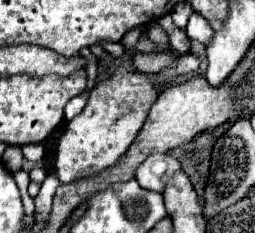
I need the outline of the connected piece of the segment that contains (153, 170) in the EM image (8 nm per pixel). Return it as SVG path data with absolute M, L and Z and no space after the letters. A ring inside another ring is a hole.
M151 154L135 172L135 180L141 188L163 192L167 180L175 170L179 170L181 164L169 154Z

